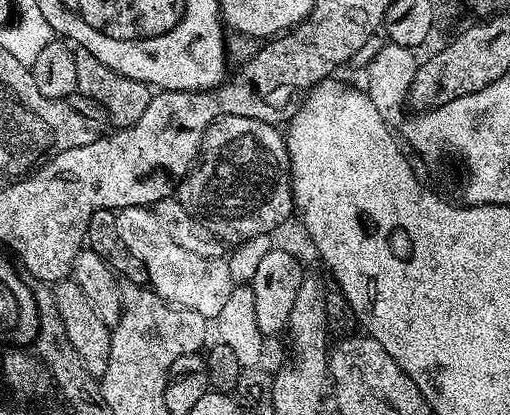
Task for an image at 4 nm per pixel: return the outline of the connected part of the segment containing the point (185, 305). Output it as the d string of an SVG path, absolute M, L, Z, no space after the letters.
M134 205L118 210L115 213L115 222L122 241L129 247L129 251L140 259L147 272L150 288L155 290L162 301L167 301L179 309L197 311L197 315L208 319L218 318L221 307L225 307L225 302L229 300L229 291L233 288L230 267L223 257L206 257L191 251L189 245L184 245L166 232L162 222L158 221L154 212L146 205Z

